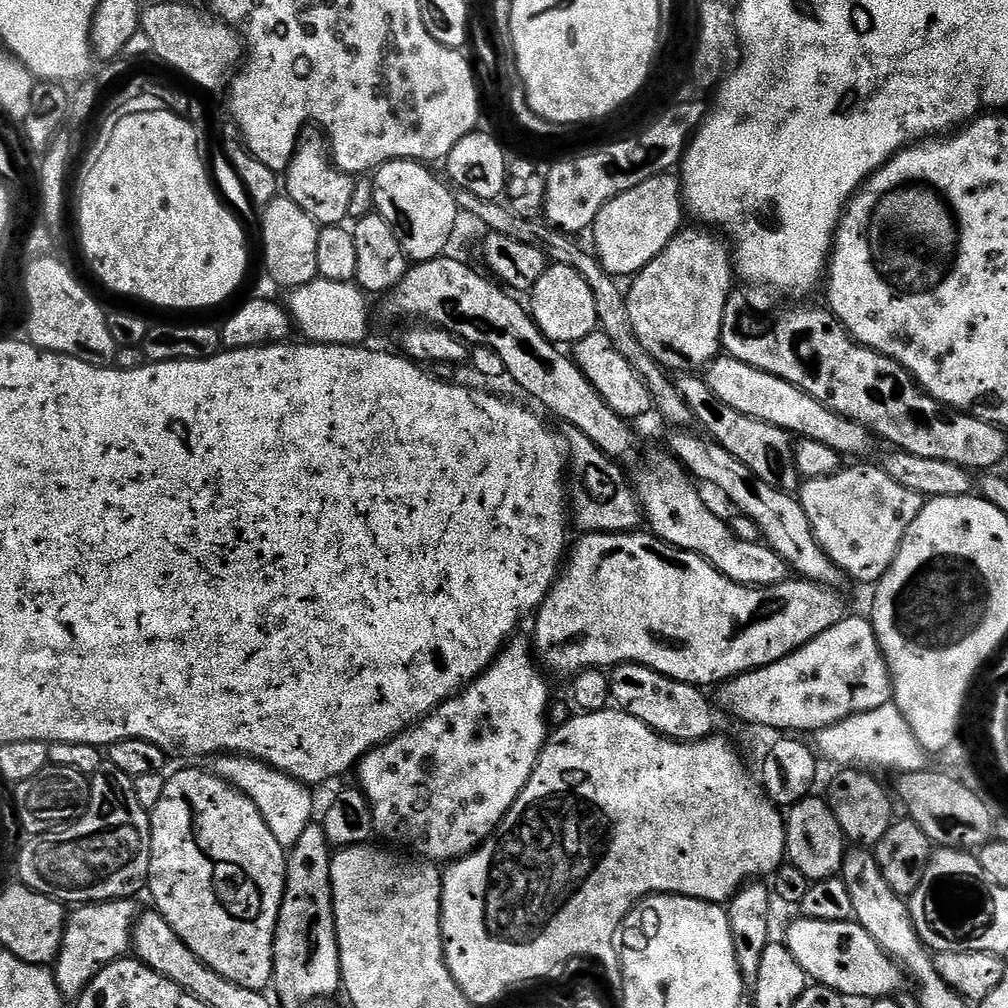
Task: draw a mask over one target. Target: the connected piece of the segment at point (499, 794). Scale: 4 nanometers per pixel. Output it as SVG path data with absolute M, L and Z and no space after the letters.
M513 638L509 640L504 645L503 650L496 655L491 666L477 680L472 681L467 688L463 688L463 690L456 693L445 704L438 705L420 723L413 724L412 727L404 729L404 731L397 734L392 740L386 741L385 744L380 744L365 754L364 759L358 765L358 773L360 772L358 787L366 799L368 799L368 804L372 808L374 832L377 837L381 836L382 839L389 840L392 844L397 844L397 846L392 845L397 849L407 850L409 853L415 854L417 857L425 860L451 862L476 851L496 831L496 827L504 821L504 815L508 813L510 806L514 806L514 802L518 798L518 794L522 794L526 782L530 782L530 778L534 774L536 763L540 757L540 751L544 748L544 741L550 735L548 720L544 717L548 712L547 682L549 683L549 681L546 679L540 665L534 659L533 645L529 641L527 644L526 641L520 639Z

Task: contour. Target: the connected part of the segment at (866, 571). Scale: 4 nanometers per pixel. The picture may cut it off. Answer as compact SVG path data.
M856 462L853 468L841 467L839 472L830 474L826 478L804 480L801 483L798 499L806 518L810 520L812 533L822 546L825 554L836 563L844 572L849 581L857 580L860 584L875 585L886 574L886 570L894 562L898 554L898 546L906 534L906 530L918 518L924 509L925 497L918 495L914 490L906 490L906 486L898 486L890 474L884 472L883 467Z

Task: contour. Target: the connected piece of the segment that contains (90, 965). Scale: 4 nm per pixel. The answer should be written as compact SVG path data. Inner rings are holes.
M129 898L127 900L106 900L103 904L85 904L77 907L76 912L67 917L64 925L64 937L60 953L54 961L56 974L56 985L58 990L66 998L81 996L86 990L88 983L100 972L100 969L110 966L116 960L123 960L129 955L132 946L132 928L136 924L138 915L137 901Z

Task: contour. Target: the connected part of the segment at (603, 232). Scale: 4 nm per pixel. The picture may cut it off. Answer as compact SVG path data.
M661 174L638 182L634 190L618 194L602 206L592 223L590 237L596 243L594 255L601 266L613 278L631 278L647 266L681 231L685 223L686 205L682 184L675 175Z

